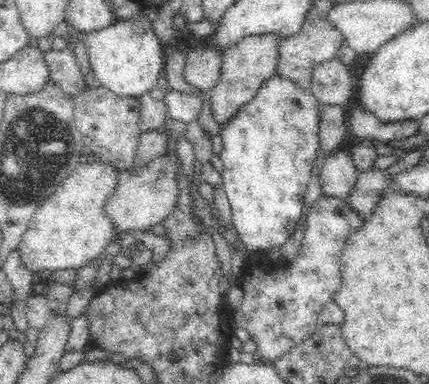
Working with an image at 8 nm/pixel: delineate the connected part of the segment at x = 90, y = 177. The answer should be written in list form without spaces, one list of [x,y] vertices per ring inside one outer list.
[[[86,156],[55,188],[52,195],[44,199],[29,221],[28,231],[24,232],[18,247],[22,262],[28,270],[32,270],[35,276],[36,272],[41,269],[50,269],[50,271],[57,269],[76,270],[85,263],[96,259],[110,245],[110,242],[118,237],[112,218],[104,212],[106,201],[116,189],[117,175],[118,170],[112,164]]]

